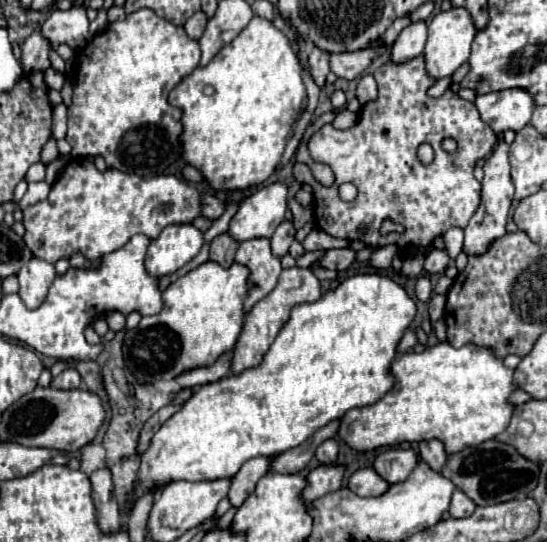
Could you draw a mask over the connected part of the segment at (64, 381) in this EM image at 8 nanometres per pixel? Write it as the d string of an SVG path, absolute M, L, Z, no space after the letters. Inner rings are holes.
M68 368L68 370L60 372L58 376L54 376L50 386L52 388L58 388L58 390L74 390L74 388L80 386L80 382L82 382L80 374L74 368Z

